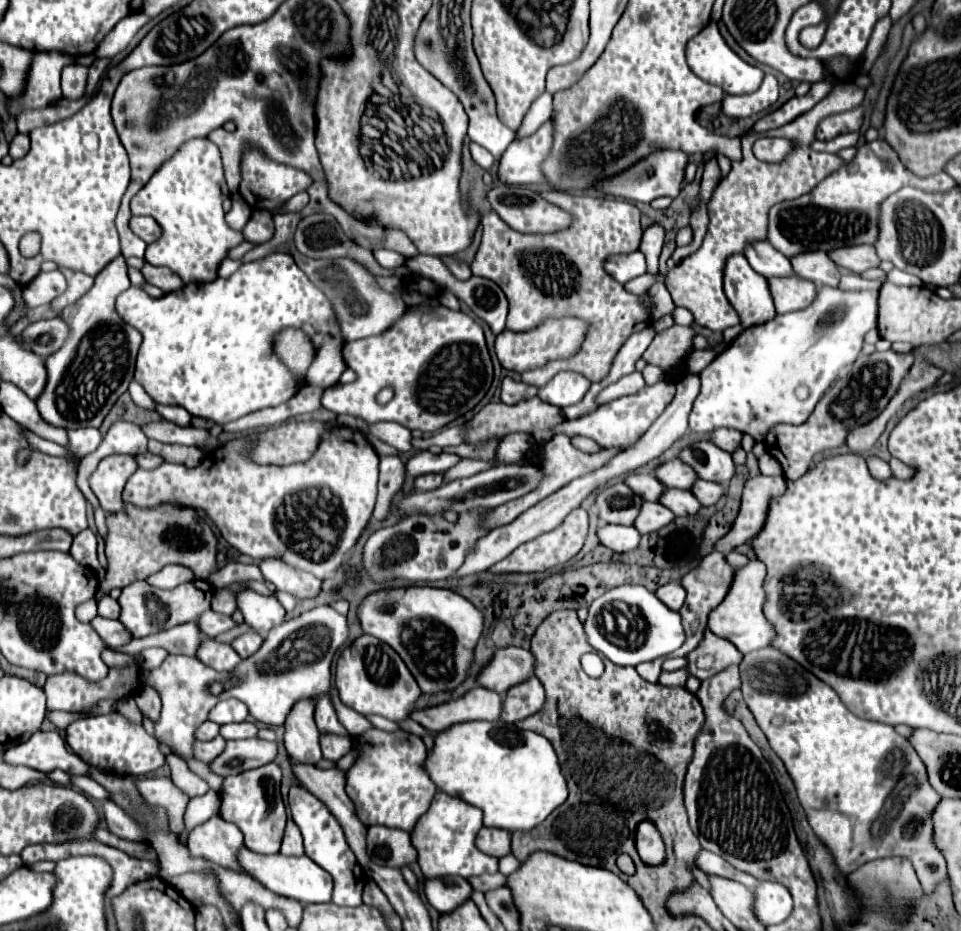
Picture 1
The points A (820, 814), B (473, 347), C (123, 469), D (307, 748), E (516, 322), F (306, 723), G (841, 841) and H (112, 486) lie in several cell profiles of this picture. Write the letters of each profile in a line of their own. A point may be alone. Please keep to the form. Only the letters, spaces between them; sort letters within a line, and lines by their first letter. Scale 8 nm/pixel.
A G
B
C H
D F
E

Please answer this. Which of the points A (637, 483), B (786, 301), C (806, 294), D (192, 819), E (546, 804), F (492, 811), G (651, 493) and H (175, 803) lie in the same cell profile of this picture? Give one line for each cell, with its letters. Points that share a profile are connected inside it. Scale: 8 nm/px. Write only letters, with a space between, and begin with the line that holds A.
A G
B C
D
E F
H

